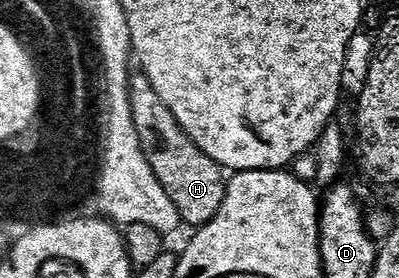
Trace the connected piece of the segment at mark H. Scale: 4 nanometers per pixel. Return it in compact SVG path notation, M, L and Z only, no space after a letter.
M144 74L135 75L130 81L130 105L144 158L148 158L152 174L156 174L160 186L164 186L164 194L172 198L176 210L182 216L182 224L191 224L191 229L197 230L212 222L224 202L227 173L216 161L208 158L208 154L204 154L196 142L192 142L180 122L176 122L172 110L160 102L160 94L156 94L152 82Z

